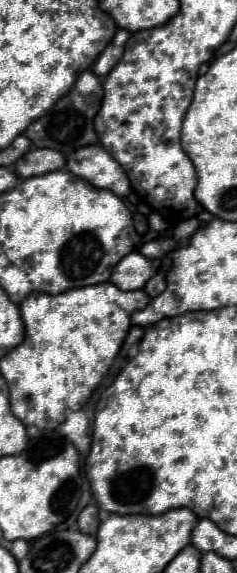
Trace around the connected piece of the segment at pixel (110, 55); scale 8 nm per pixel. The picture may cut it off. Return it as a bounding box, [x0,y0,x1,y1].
[92,29,130,77]

